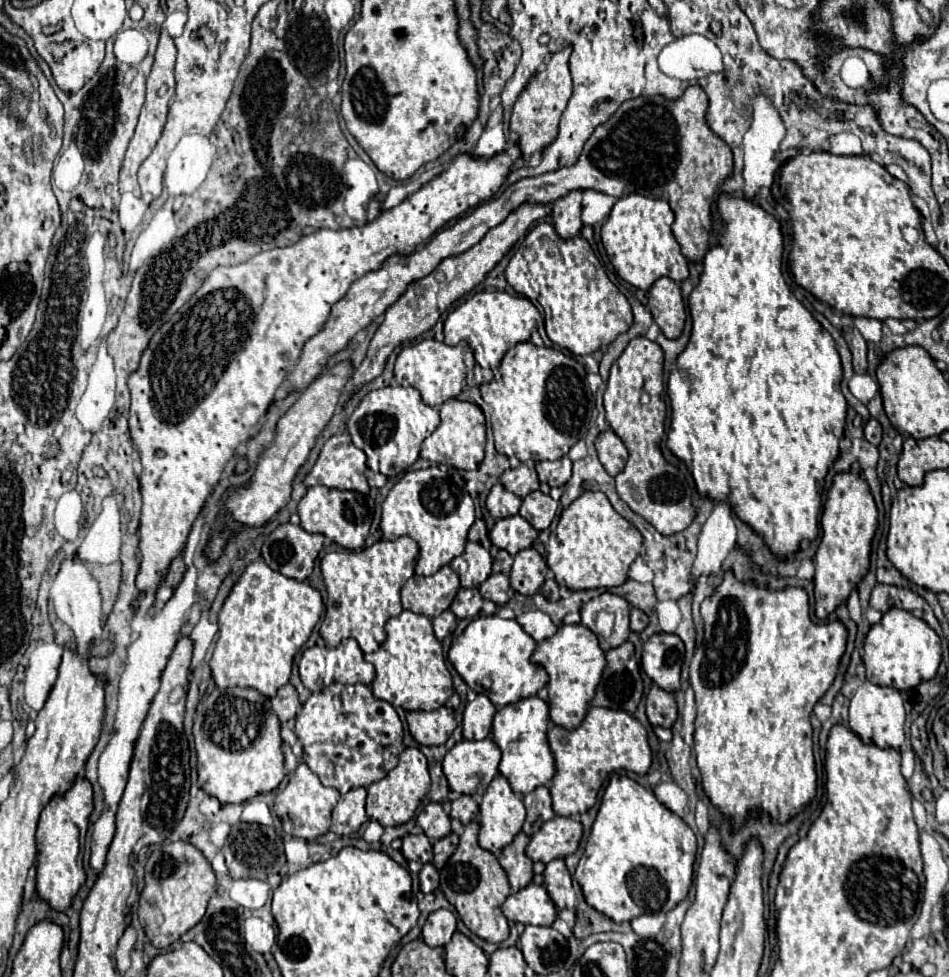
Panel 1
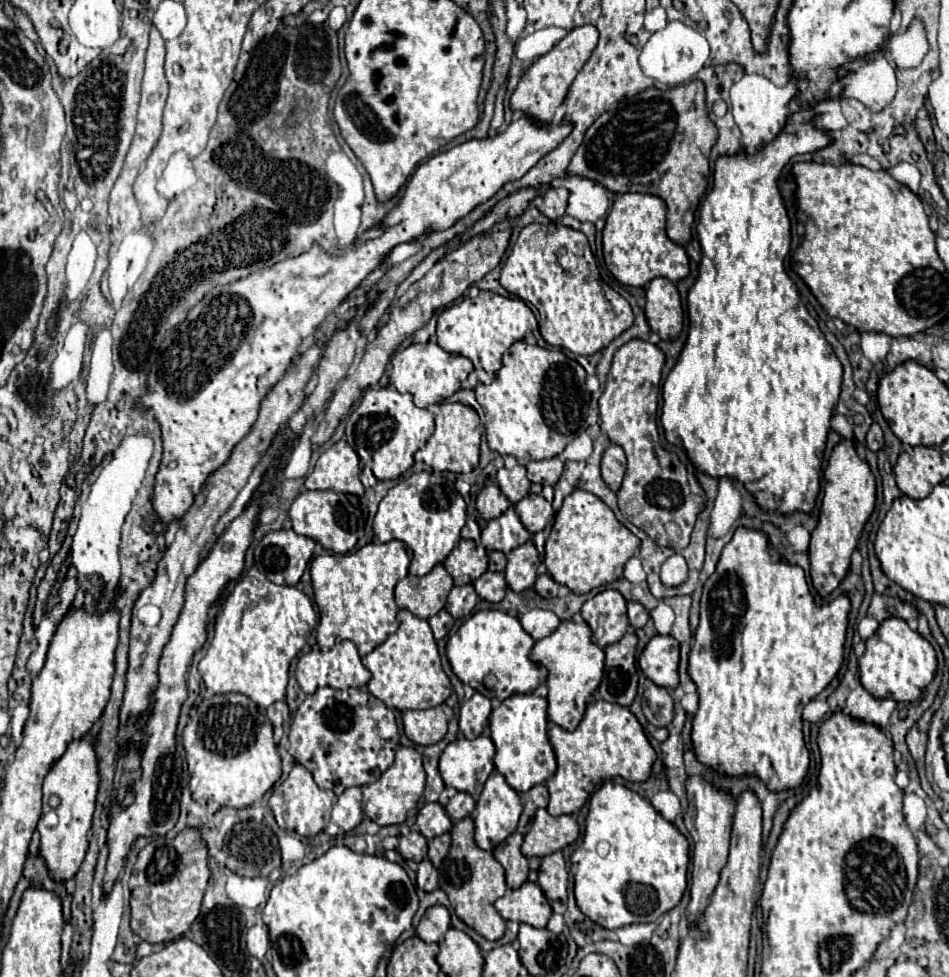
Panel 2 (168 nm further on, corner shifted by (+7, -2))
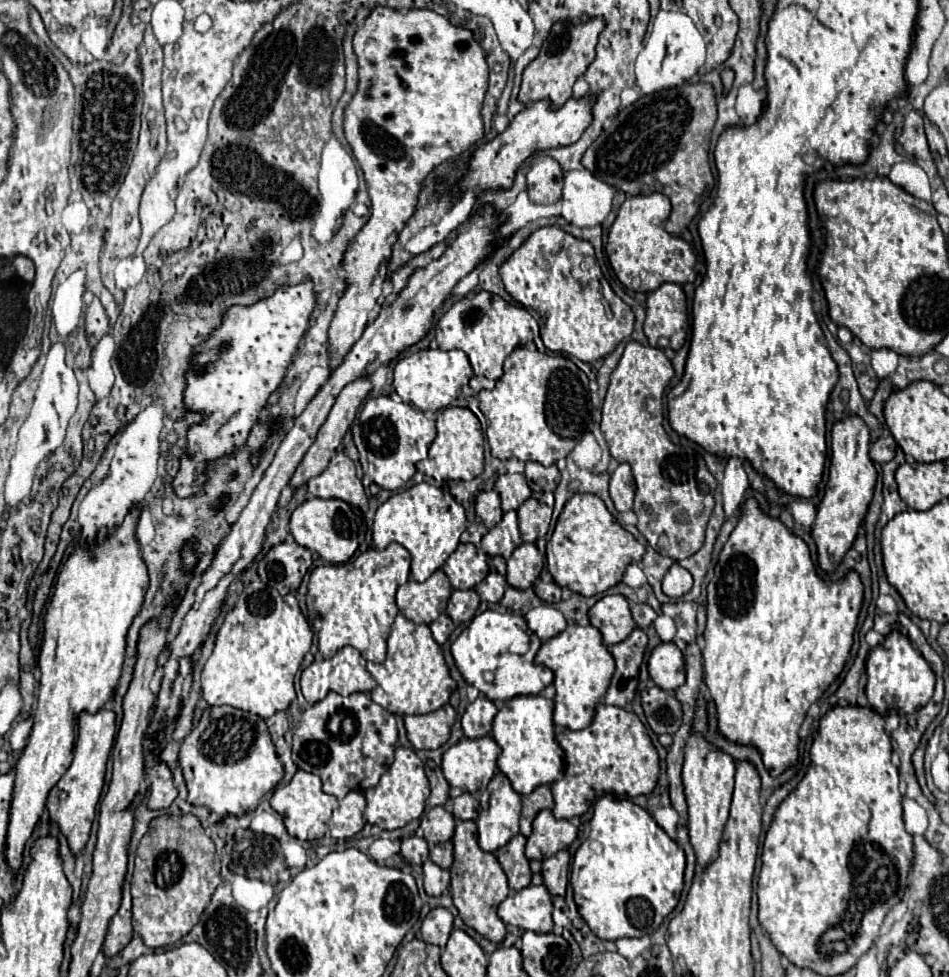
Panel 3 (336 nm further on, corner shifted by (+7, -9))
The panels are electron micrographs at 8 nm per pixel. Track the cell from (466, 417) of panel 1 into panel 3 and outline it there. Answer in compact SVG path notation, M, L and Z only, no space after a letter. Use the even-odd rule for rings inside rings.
M450 406L438 412L436 418L438 436L429 448L427 459L416 464L417 471L432 477L436 482L449 480L472 480L484 470L484 436L480 420L468 408Z

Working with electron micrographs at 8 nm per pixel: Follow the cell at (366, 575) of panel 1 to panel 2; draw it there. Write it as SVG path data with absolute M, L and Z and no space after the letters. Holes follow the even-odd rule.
M402 541L368 543L356 553L314 557L310 565L310 573L312 573L312 585L314 585L314 601L320 609L320 623L316 629L316 641L320 649L328 651L340 637L340 639L354 641L360 657L364 657L374 647L378 647L382 641L386 641L386 637L398 629L398 627L392 627L396 621L396 613L398 613L398 607L394 603L394 585L408 575L408 565L410 565L410 557Z

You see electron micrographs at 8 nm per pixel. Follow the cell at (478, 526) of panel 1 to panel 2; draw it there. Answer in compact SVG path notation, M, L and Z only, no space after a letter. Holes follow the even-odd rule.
M468 519L466 525L461 530L461 538L471 539L475 543L479 543L481 537L481 528L473 519Z

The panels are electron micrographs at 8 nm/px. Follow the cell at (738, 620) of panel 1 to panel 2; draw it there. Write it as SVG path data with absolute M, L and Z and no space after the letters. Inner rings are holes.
M738 527L734 531L732 541L722 549L716 571L704 583L704 591L702 591L702 599L700 599L700 625L694 633L694 643L692 643L690 655L688 655L688 675L696 683L698 697L700 697L698 713L692 719L692 743L694 743L694 753L702 765L706 765L714 773L726 775L726 777L754 775L770 791L794 789L804 781L808 765L810 765L810 753L808 753L804 737L802 737L802 709L836 677L836 673L842 665L844 639L846 639L846 627L848 627L848 611L850 611L850 601L846 595L836 597L828 605L818 605L808 589L804 571L800 567L790 567L786 563L772 563L770 561L768 539L762 533L752 531L752 529L744 529L744 527Z

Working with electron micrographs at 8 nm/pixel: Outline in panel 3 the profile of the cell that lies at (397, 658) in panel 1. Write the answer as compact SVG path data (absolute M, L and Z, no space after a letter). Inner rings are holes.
M402 614L396 616L388 638L386 660L376 664L368 662L368 672L378 686L370 692L372 700L392 714L428 714L442 708L450 694L456 690L456 682L450 676L442 648L432 638L428 624L414 624Z

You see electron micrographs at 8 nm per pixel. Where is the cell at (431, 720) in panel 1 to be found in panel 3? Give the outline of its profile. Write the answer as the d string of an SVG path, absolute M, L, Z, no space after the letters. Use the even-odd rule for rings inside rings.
M450 704L422 716L404 716L408 740L416 750L440 748L450 738L450 728L456 720L456 712Z

